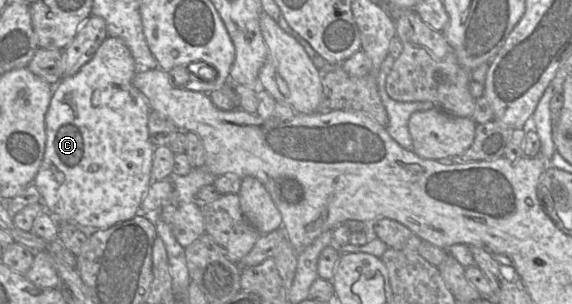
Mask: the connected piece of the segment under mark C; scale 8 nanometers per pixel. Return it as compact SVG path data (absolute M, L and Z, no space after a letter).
M107 37L93 58L84 64L73 76L62 78L54 87L48 110L45 115L46 144L41 166L34 178L33 183L37 187L42 197L44 209L54 218L63 222L75 224L77 228L88 237L98 230L106 230L115 224L130 220L136 216L140 204L152 182L151 169L154 149L156 148L150 141L148 132L148 118L151 107L147 97L139 91L132 83L139 67L135 63L130 50L124 41L118 37Z

